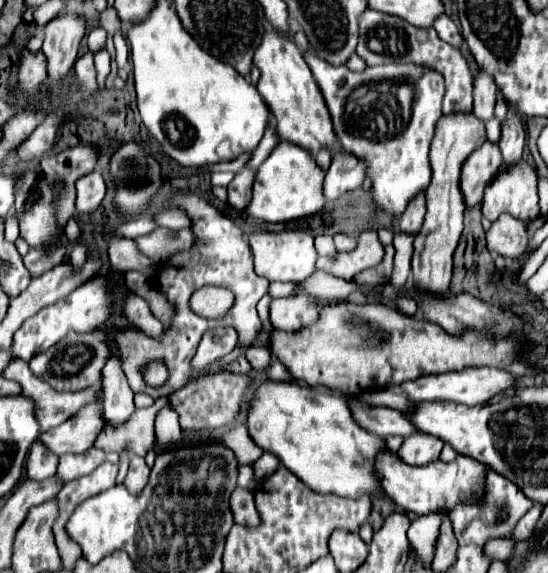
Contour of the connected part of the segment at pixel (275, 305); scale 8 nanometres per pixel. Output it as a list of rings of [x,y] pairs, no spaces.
[[[309,293],[273,299],[271,303],[271,323],[279,331],[297,331],[313,325],[313,321],[313,295]]]

